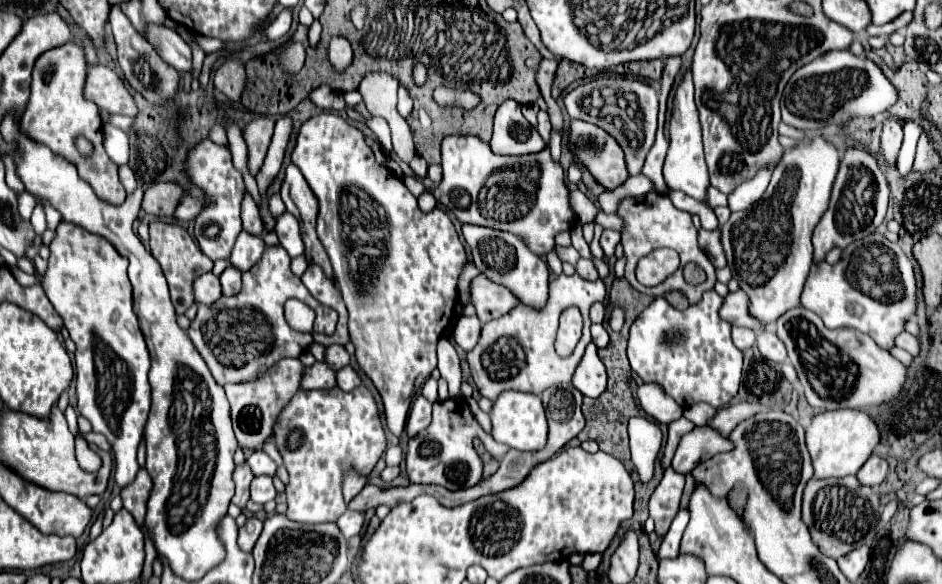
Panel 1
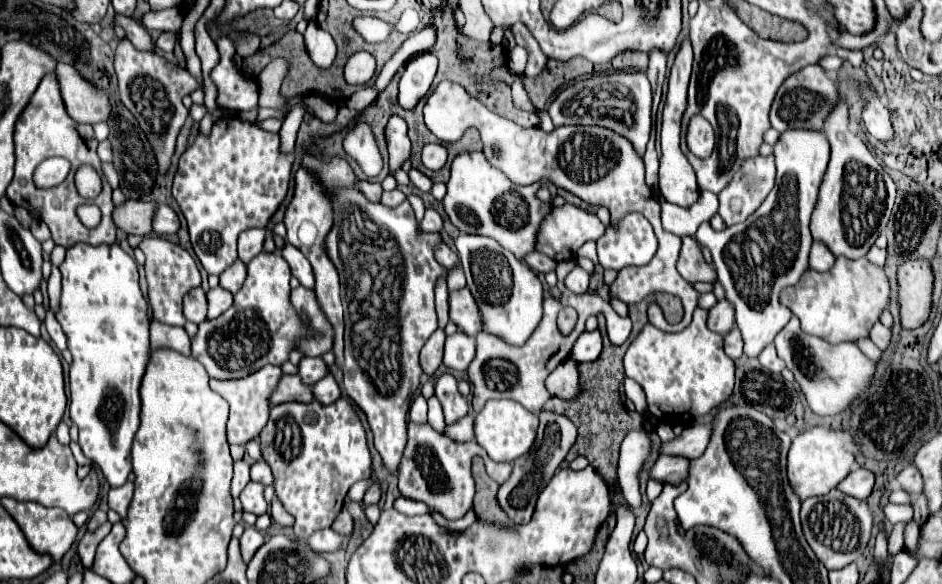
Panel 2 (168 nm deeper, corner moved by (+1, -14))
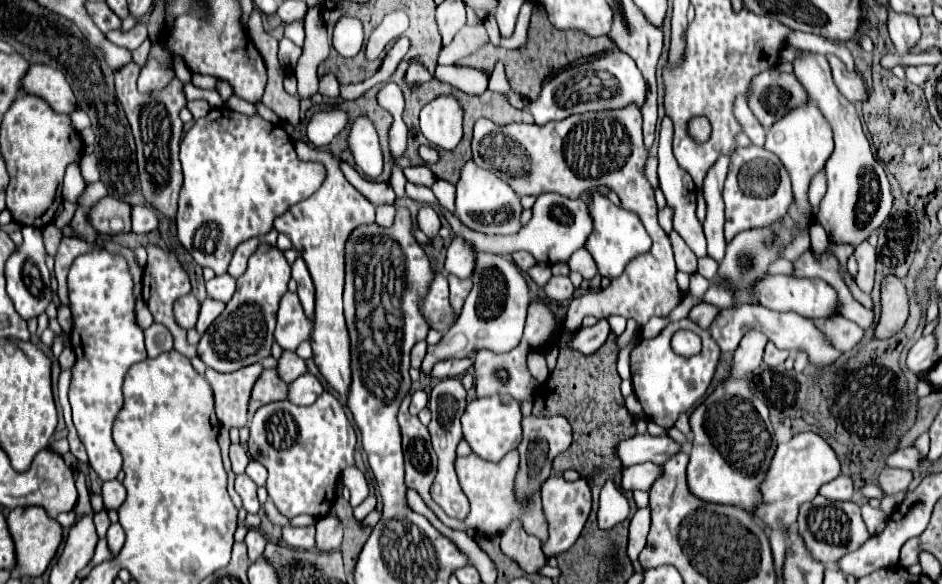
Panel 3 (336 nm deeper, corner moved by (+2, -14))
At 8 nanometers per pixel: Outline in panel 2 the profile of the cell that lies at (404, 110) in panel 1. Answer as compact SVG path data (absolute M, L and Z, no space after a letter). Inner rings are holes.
M391 116L385 134L387 134L387 146L389 146L389 172L395 174L397 170L401 170L403 162L409 158L409 152L411 152L405 120L399 116Z

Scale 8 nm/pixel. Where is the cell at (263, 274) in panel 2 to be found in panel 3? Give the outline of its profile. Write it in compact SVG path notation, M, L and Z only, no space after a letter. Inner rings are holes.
M260 244L248 260L248 270L238 278L238 288L226 310L216 318L214 324L202 334L198 342L200 360L216 372L236 372L244 366L256 364L270 356L274 344L276 312L282 294L288 290L290 264L276 246Z

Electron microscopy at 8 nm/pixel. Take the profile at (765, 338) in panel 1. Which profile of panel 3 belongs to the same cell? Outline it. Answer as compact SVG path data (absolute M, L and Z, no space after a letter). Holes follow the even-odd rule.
M768 342L766 352L764 352L764 362L768 366L780 366L780 364L784 364L786 358L788 358L788 352L786 350L778 350L772 342Z

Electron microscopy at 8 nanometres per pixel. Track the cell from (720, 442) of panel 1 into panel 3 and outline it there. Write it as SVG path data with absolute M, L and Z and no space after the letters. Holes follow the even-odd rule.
M652 462L628 466L622 472L622 488L624 490L650 490L650 486L658 480L660 470L662 468Z

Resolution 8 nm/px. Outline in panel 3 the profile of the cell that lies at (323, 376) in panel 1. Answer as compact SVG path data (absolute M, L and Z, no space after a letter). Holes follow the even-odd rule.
M264 370L262 376L258 378L258 382L254 384L248 412L252 416L264 404L278 402L278 400L288 400L288 384L284 384L284 380L280 380L276 370Z

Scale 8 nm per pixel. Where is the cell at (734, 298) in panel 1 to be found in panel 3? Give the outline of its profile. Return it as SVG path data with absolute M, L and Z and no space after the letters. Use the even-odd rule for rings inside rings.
M698 304L698 306L692 308L692 312L688 314L688 318L694 320L700 328L708 330L710 324L712 324L712 320L716 318L716 312L720 312L720 308L712 306L712 304Z

